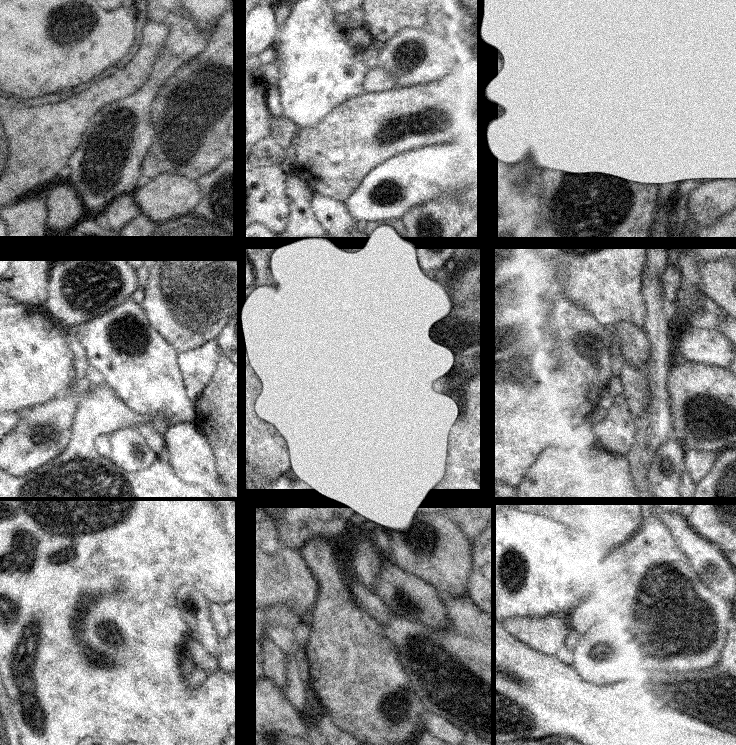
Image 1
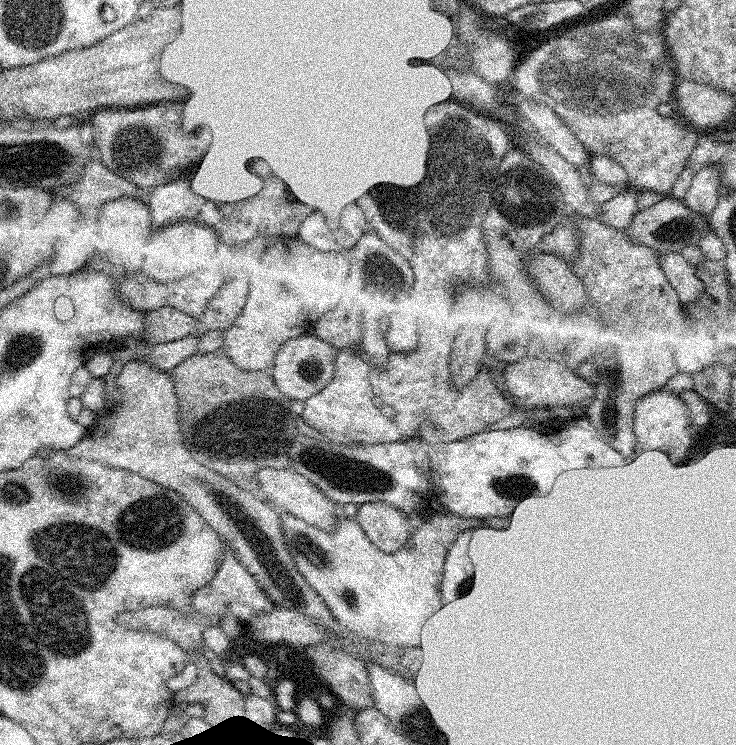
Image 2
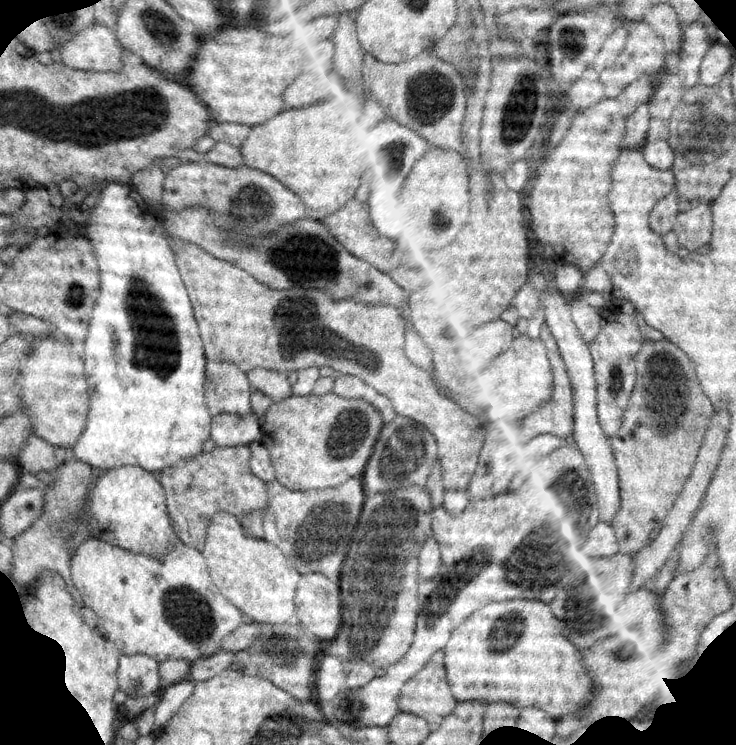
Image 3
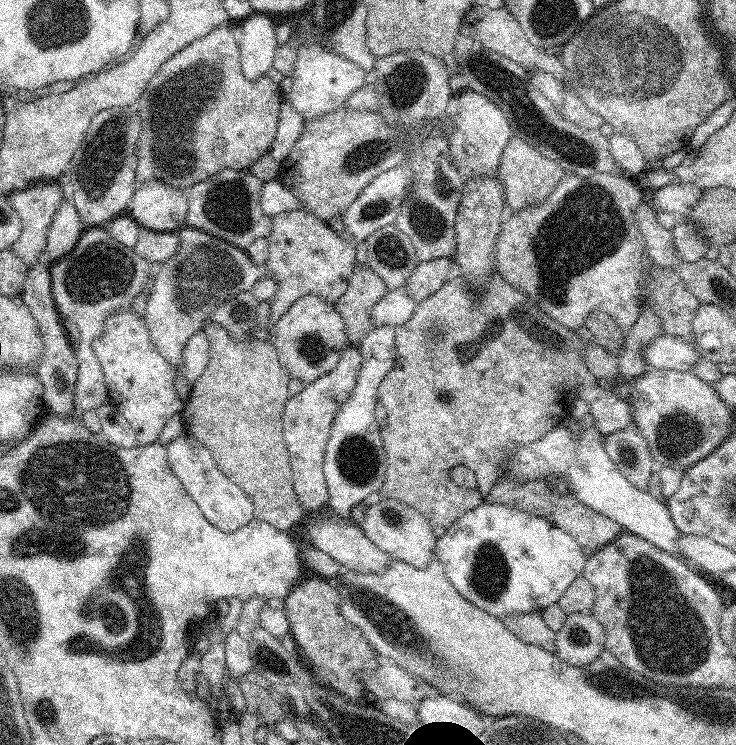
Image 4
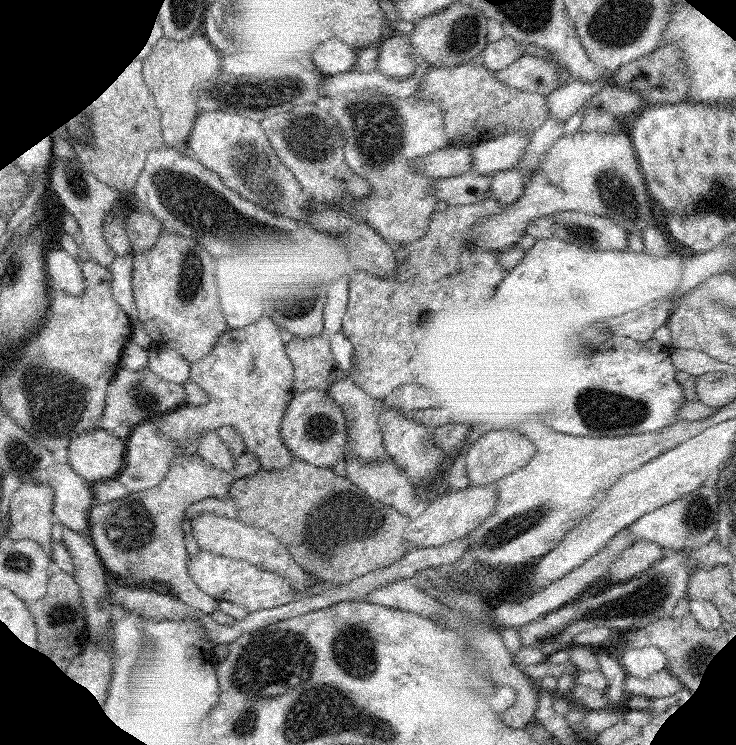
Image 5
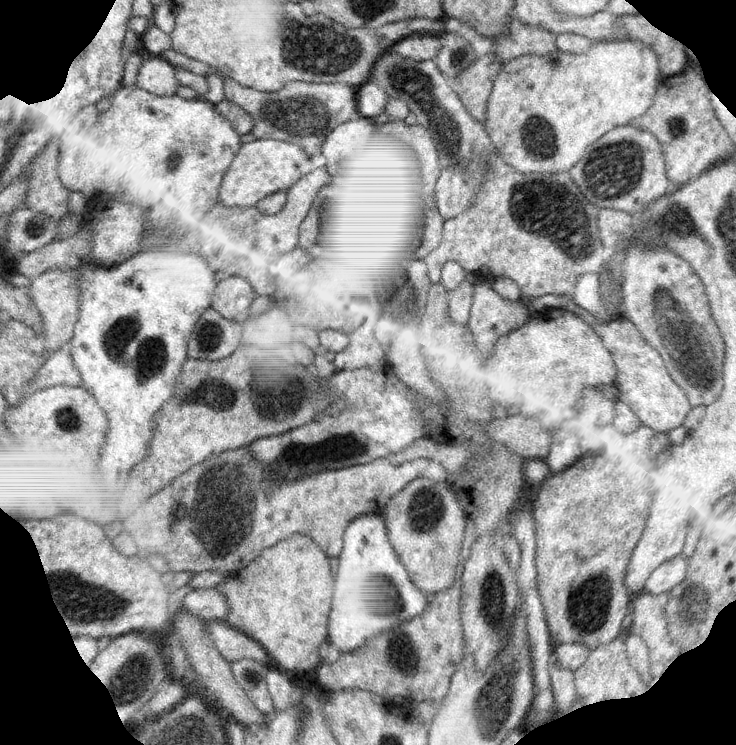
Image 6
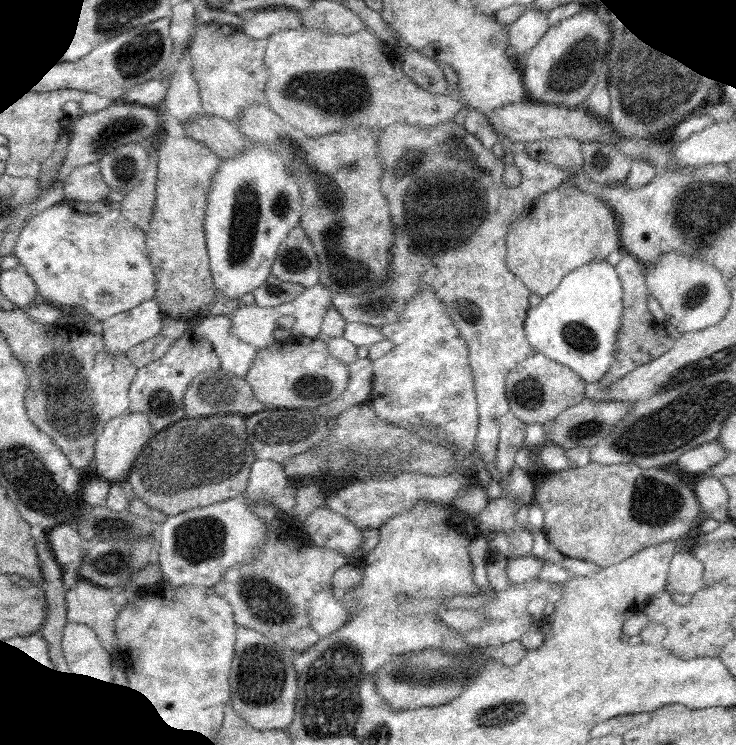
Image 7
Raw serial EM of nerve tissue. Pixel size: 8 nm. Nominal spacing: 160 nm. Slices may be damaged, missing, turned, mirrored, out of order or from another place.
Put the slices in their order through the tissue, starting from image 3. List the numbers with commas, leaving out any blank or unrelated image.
3, 6, 7, 1, 4, 5, 2

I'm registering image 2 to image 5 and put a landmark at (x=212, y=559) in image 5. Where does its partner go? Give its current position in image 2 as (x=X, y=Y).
(x=130, y=365)

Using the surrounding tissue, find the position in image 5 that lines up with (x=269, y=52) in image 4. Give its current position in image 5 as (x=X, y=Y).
(x=60, y=249)

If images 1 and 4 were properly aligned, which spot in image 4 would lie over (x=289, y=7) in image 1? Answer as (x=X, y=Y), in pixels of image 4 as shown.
(x=296, y=12)

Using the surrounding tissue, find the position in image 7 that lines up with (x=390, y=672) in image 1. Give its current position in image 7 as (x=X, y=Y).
(x=610, y=488)

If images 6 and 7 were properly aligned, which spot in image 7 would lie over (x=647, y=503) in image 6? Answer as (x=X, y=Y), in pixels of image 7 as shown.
(x=608, y=560)

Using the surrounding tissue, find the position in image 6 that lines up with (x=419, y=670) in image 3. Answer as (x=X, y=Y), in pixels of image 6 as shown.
(x=447, y=106)

